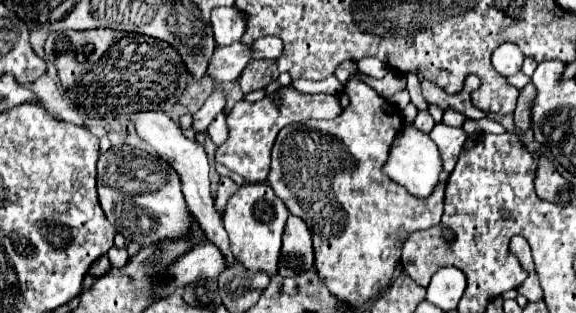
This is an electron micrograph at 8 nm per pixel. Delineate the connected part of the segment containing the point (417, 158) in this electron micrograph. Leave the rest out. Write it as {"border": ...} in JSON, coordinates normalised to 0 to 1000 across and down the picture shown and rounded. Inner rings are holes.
{"border":[[[700,409],[696,415],[696,428],[679,460],[672,524],[665,530],[665,556],[675,575],[686,575],[693,594],[700,594],[710,620],[717,620],[724,633],[748,626],[752,601],[759,594],[759,569],[762,569],[766,543],[769,543],[766,498],[762,498],[755,454],[741,428],[734,428],[720,409]]]}

